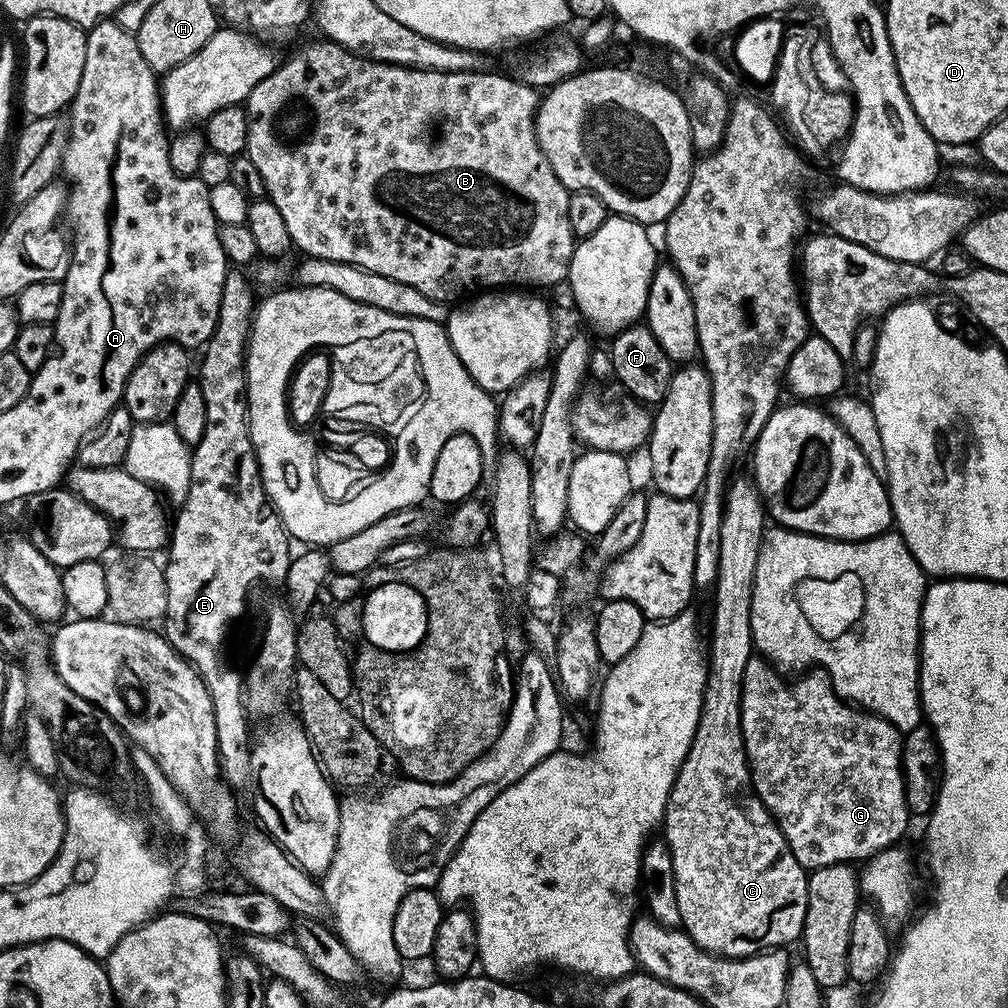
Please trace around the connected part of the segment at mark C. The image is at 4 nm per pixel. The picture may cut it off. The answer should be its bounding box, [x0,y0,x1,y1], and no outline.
[662,476,809,960]

